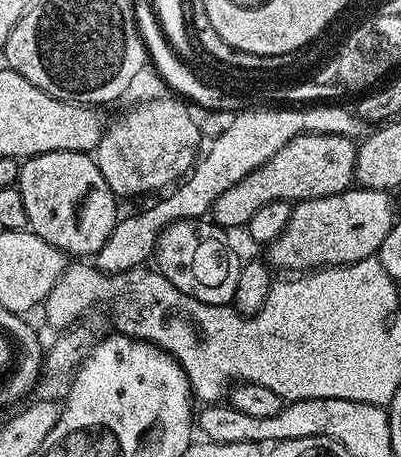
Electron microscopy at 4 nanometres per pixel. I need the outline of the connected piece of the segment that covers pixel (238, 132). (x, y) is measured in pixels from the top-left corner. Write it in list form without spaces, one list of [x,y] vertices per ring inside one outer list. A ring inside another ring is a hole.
[[[316,103],[305,107],[279,107],[272,105],[256,105],[254,109],[243,108],[231,119],[228,127],[211,143],[207,153],[195,162],[189,175],[168,194],[165,194],[159,203],[143,209],[139,215],[123,214],[115,223],[108,241],[92,257],[93,266],[100,271],[111,275],[120,275],[123,271],[130,271],[134,267],[143,266],[153,256],[154,247],[158,244],[158,235],[164,228],[181,219],[201,219],[211,214],[217,196],[238,184],[250,172],[254,172],[260,165],[267,163],[272,156],[280,151],[288,141],[294,140],[302,134],[348,136],[349,139],[359,140],[369,134],[370,127],[365,119],[350,110],[340,106],[340,103]]]

